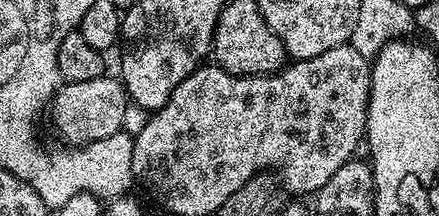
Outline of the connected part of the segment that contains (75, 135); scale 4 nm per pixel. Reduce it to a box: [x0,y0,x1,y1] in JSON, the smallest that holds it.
[49,76,129,147]

